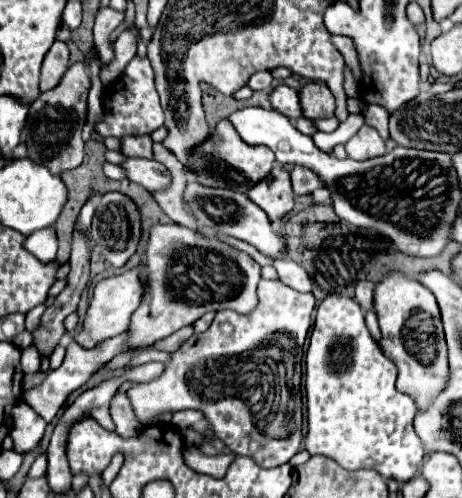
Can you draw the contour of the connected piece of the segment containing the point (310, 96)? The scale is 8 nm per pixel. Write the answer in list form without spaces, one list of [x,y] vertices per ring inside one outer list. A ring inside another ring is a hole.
[[[308,82],[300,90],[302,98],[302,112],[310,120],[320,120],[320,118],[332,118],[336,110],[336,100],[330,88],[322,82]]]

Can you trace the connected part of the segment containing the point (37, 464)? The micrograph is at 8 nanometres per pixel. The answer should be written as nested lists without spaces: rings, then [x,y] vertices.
[[[38,456],[28,472],[28,480],[36,480],[36,478],[42,478],[46,474],[46,456]]]

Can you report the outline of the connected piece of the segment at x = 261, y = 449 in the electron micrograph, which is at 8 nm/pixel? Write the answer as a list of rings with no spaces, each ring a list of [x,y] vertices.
[[[260,280],[260,286],[258,286],[258,308],[250,314],[238,314],[234,310],[220,310],[216,312],[210,328],[202,334],[196,334],[192,338],[188,338],[174,354],[172,354],[172,360],[168,362],[164,374],[154,380],[154,382],[148,382],[148,384],[136,384],[132,386],[126,394],[128,394],[128,400],[134,408],[134,414],[138,418],[138,422],[154,422],[158,416],[162,416],[164,412],[176,412],[176,410],[200,410],[204,414],[204,418],[210,422],[212,426],[212,432],[216,438],[220,438],[234,454],[238,456],[250,456],[258,466],[262,468],[274,468],[274,466],[282,466],[286,462],[290,462],[290,458],[300,450],[302,446],[302,346],[304,346],[304,340],[306,340],[306,334],[310,330],[310,324],[312,324],[312,310],[316,306],[316,300],[314,300],[314,294],[312,292],[296,292],[292,290],[290,286],[286,286],[284,282],[280,280]]]

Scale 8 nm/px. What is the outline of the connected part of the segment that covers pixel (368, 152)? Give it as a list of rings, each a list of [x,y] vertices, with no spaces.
[[[368,124],[362,126],[358,130],[358,134],[348,140],[346,150],[348,150],[348,156],[354,160],[370,160],[370,158],[386,154],[386,146],[384,146],[384,140],[380,138],[378,130]]]

